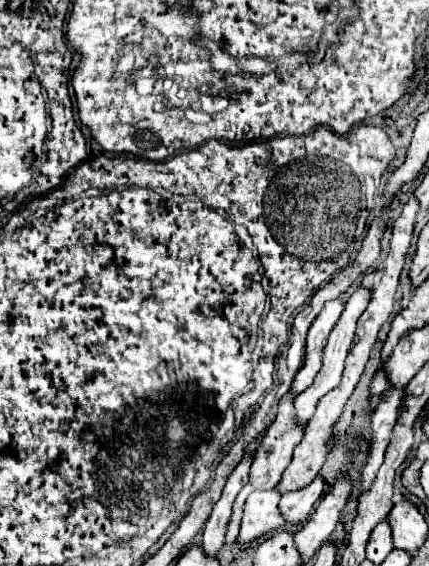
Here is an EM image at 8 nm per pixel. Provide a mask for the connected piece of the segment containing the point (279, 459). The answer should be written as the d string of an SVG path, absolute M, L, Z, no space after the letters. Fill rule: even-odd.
M287 393L281 401L279 401L279 411L277 411L277 417L273 421L273 425L267 429L265 437L261 439L261 445L257 449L257 455L255 455L255 461L253 461L253 469L251 469L251 475L249 475L249 483L247 487L237 495L237 501L233 505L233 517L229 521L229 531L227 531L227 537L225 537L225 543L233 543L237 541L237 535L239 535L239 529L241 529L241 517L243 517L243 503L247 499L247 495L251 491L263 491L263 489L275 489L283 477L283 471L285 467L291 463L293 459L293 451L295 447L301 443L303 439L303 433L305 433L305 425L297 423L295 419L295 397L293 393Z

